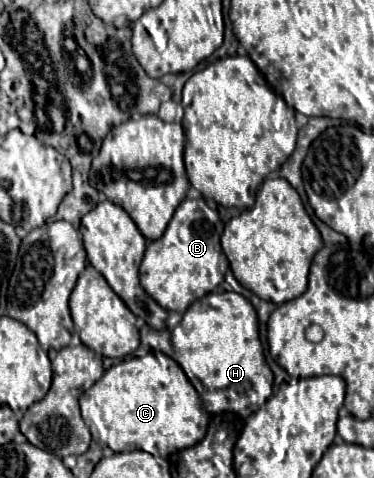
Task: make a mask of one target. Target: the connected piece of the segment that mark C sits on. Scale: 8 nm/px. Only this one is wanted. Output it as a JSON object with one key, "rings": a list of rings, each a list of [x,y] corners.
{"rings":[[[150,351],[144,357],[128,357],[118,365],[112,365],[102,375],[102,379],[98,379],[88,391],[82,393],[80,409],[94,441],[108,445],[116,453],[142,449],[158,457],[168,457],[180,449],[196,445],[204,437],[210,419],[204,411],[200,395],[184,375],[182,367],[162,351]]]}

